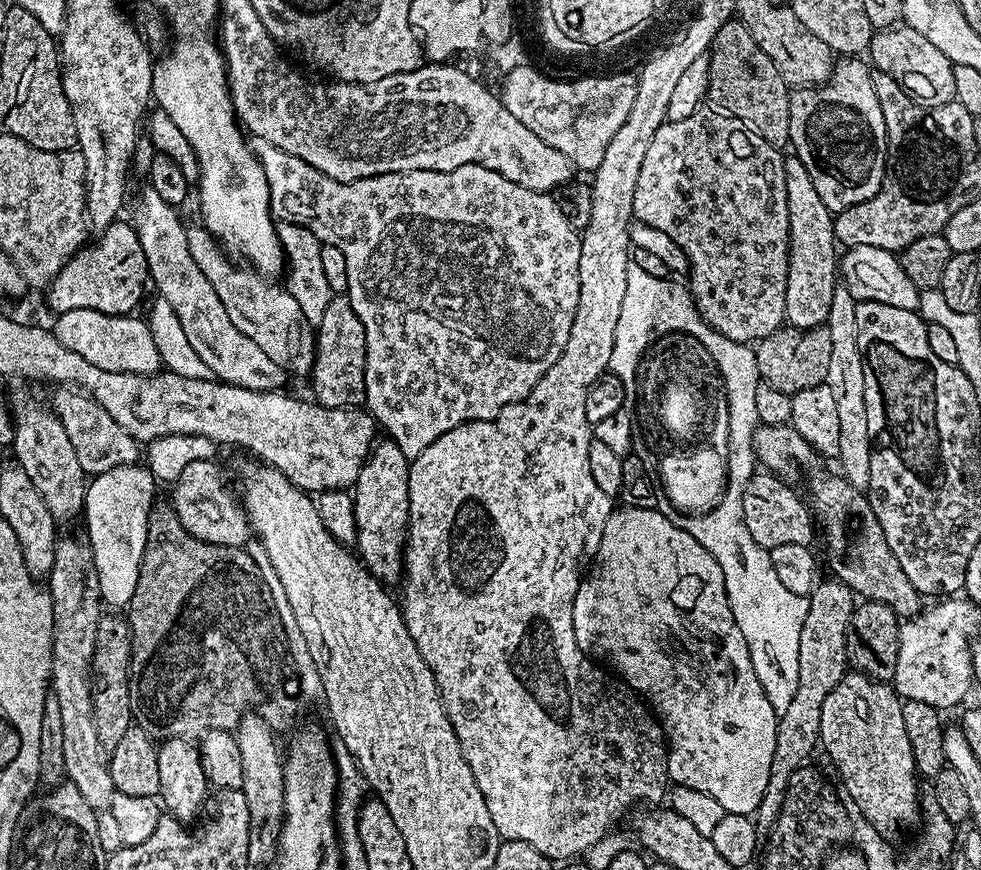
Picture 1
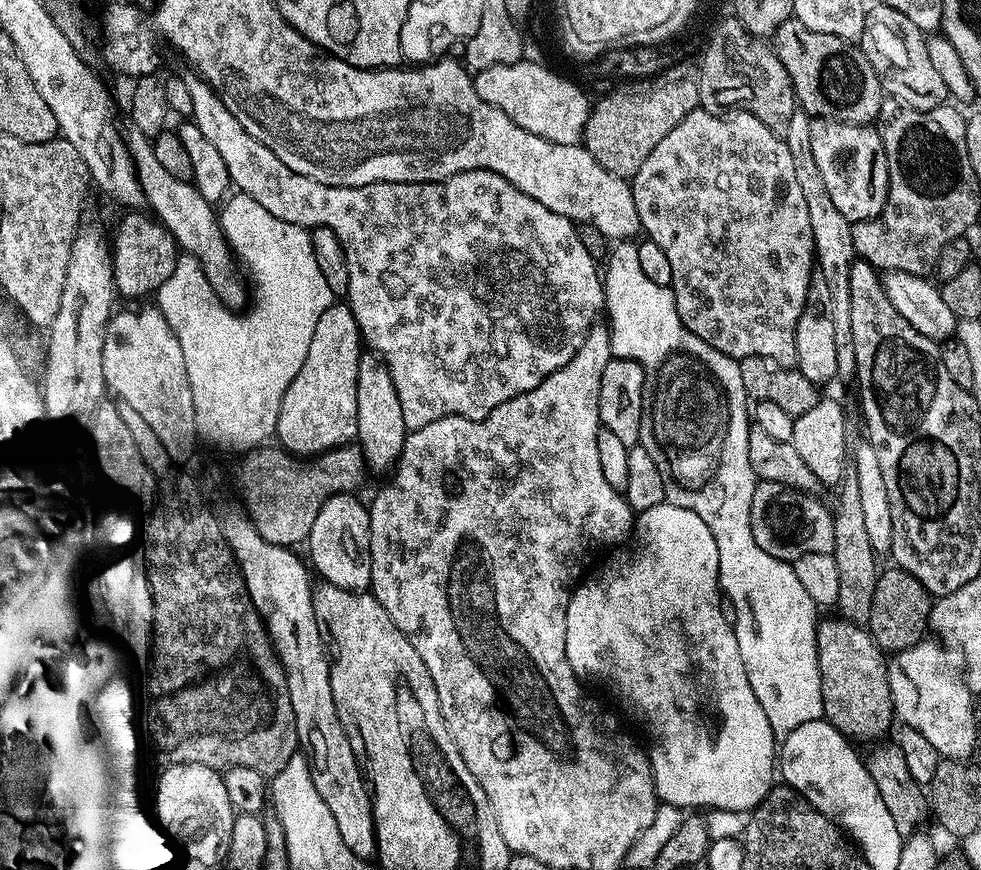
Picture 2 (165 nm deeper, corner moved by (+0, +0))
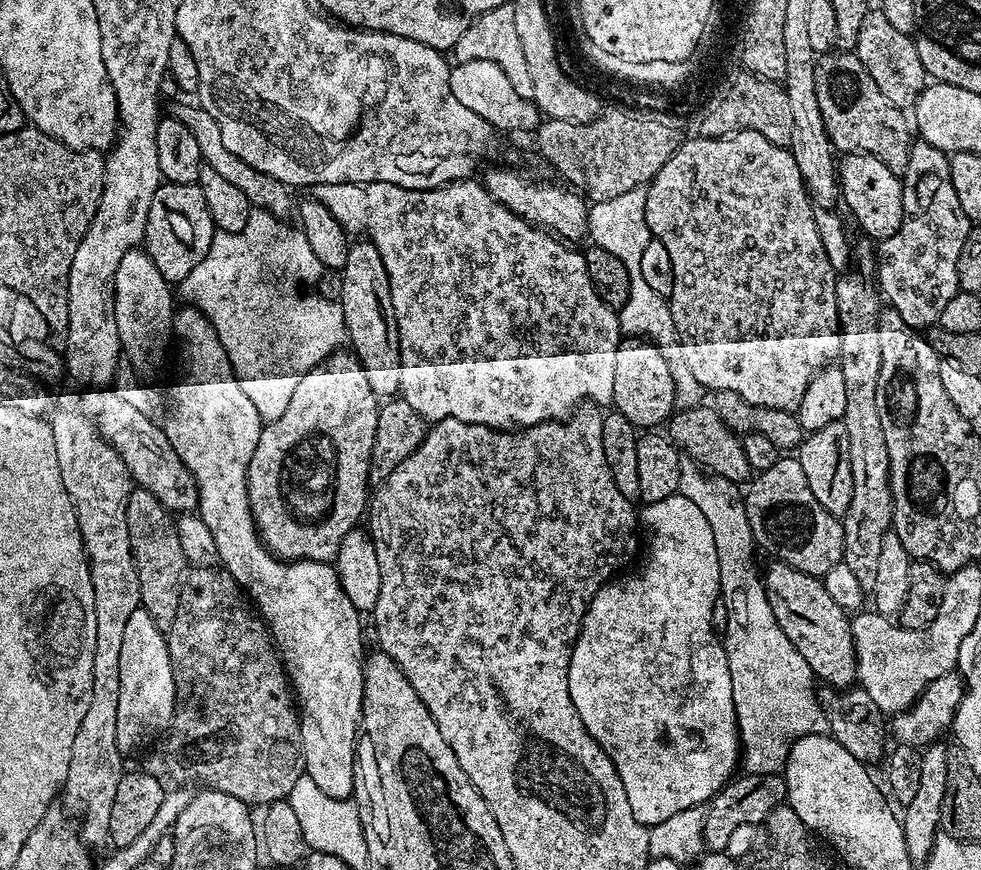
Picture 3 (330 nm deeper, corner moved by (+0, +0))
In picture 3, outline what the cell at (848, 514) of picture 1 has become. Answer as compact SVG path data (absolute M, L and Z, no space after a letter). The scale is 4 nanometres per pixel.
M715 407L684 408L673 411L666 424L666 435L685 457L703 466L709 473L733 482L747 481L753 475L752 463L746 458L743 439L722 422Z

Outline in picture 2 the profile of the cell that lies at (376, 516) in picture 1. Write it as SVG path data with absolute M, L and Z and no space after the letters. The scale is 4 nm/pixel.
M368 350L358 362L358 426L356 440L362 451L364 461L374 473L391 473L404 449L406 429L402 418L402 402L398 402L398 390L394 388L394 378L383 360L375 352Z

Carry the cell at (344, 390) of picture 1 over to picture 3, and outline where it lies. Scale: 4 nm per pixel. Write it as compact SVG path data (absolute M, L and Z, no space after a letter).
M337 350L331 356L327 356L318 366L314 366L301 378L294 390L294 395L286 405L286 411L282 418L269 420L261 427L258 446L254 446L254 458L250 458L250 466L247 467L247 490L250 494L252 516L256 522L256 528L260 532L261 539L273 553L290 560L323 560L332 562L341 545L343 537L359 523L358 518L363 517L368 506L370 496L368 476L370 470L370 450L374 450L374 430L378 430L378 414L380 413L381 401L376 392L370 390L370 381L366 378L366 370L362 370L360 359L351 351Z

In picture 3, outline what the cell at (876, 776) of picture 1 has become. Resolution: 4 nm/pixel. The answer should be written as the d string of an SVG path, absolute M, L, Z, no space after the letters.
M772 562L763 573L764 589L774 610L778 626L790 638L790 642L806 658L813 677L834 688L851 688L856 679L856 643L852 637L852 622L849 613L834 598L830 598L823 579L811 576L790 564Z

